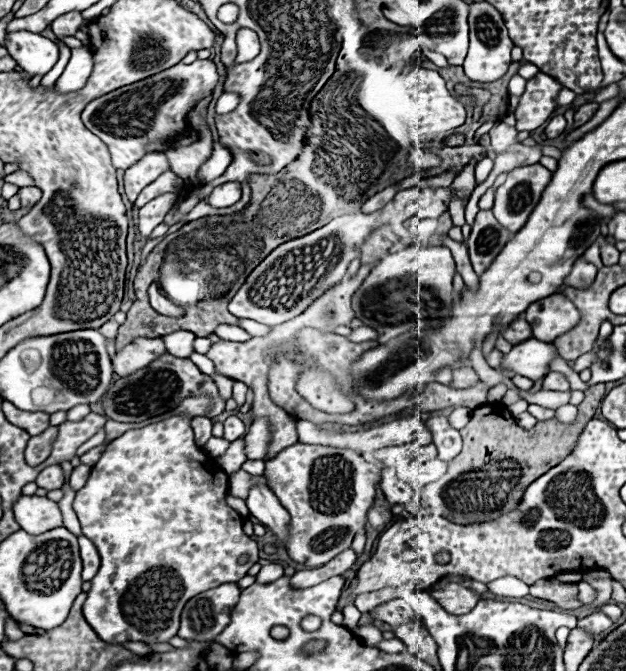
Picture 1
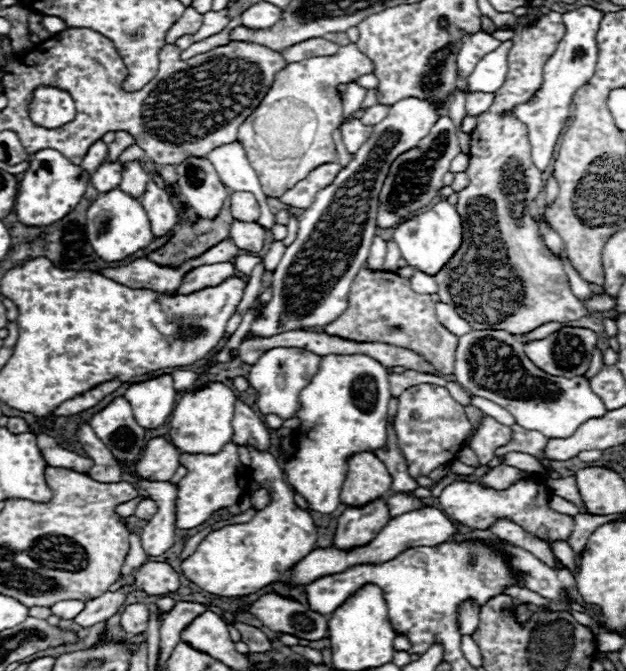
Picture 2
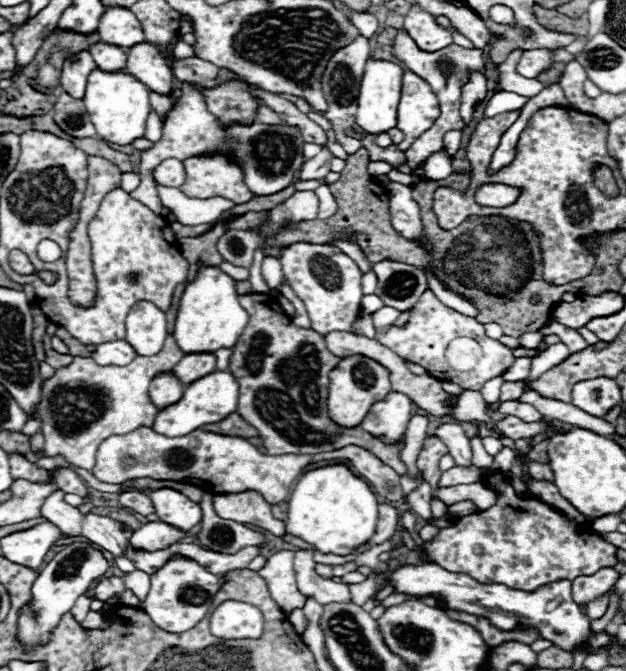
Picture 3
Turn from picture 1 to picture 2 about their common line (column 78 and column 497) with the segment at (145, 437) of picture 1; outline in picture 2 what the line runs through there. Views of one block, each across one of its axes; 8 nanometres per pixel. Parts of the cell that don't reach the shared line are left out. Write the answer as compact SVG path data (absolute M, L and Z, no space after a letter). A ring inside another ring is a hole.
M522 478L508 486L506 490L494 490L494 488L484 488L478 482L452 482L448 484L442 494L438 496L440 510L456 524L460 526L470 526L478 530L488 530L498 518L508 518L514 524L522 526L526 532L534 534L536 538L548 542L552 546L554 540L570 540L572 528L574 528L574 518L568 514L560 514L548 506L550 502L550 492L544 482L538 478Z

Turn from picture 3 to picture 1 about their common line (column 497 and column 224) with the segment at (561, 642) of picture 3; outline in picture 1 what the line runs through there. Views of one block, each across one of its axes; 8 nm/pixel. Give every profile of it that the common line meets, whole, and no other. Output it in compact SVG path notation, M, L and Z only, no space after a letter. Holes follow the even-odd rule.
M222 584L194 596L182 610L178 636L184 640L214 640L230 622L230 612L240 598L238 584Z

